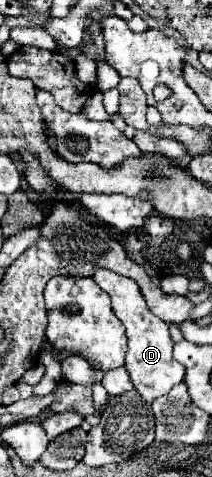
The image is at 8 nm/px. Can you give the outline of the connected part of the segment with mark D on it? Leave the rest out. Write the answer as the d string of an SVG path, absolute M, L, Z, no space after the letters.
M100 269L100 271L96 271L94 281L110 295L112 309L114 309L116 317L122 321L122 325L126 327L126 337L128 337L126 369L128 369L128 375L134 383L134 389L142 395L144 401L152 403L156 397L168 393L174 385L178 385L184 379L184 365L180 365L172 357L174 341L170 339L168 325L162 319L156 319L148 311L144 297L132 279L122 277L122 275L108 271L108 269Z

